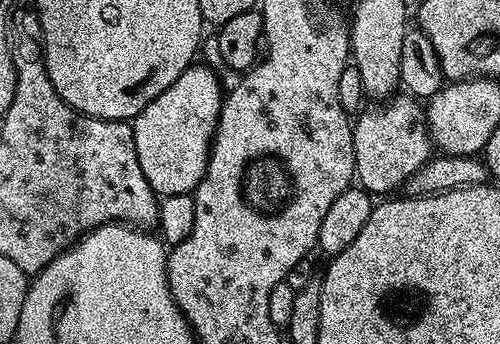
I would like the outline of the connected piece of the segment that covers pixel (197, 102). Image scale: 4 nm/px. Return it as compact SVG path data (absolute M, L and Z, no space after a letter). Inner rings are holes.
M195 63L182 72L168 91L160 91L160 95L156 95L156 99L133 118L140 171L144 171L144 179L148 179L159 198L193 194L200 179L204 179L223 100L224 88L217 75L201 63Z

